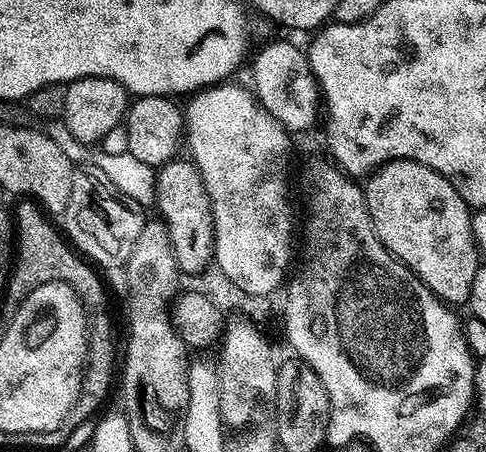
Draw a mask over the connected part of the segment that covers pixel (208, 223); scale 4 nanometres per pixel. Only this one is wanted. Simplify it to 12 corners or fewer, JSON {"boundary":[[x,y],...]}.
{"boundary":[[194,162],[158,168],[154,198],[180,272],[215,258],[209,193]]}

